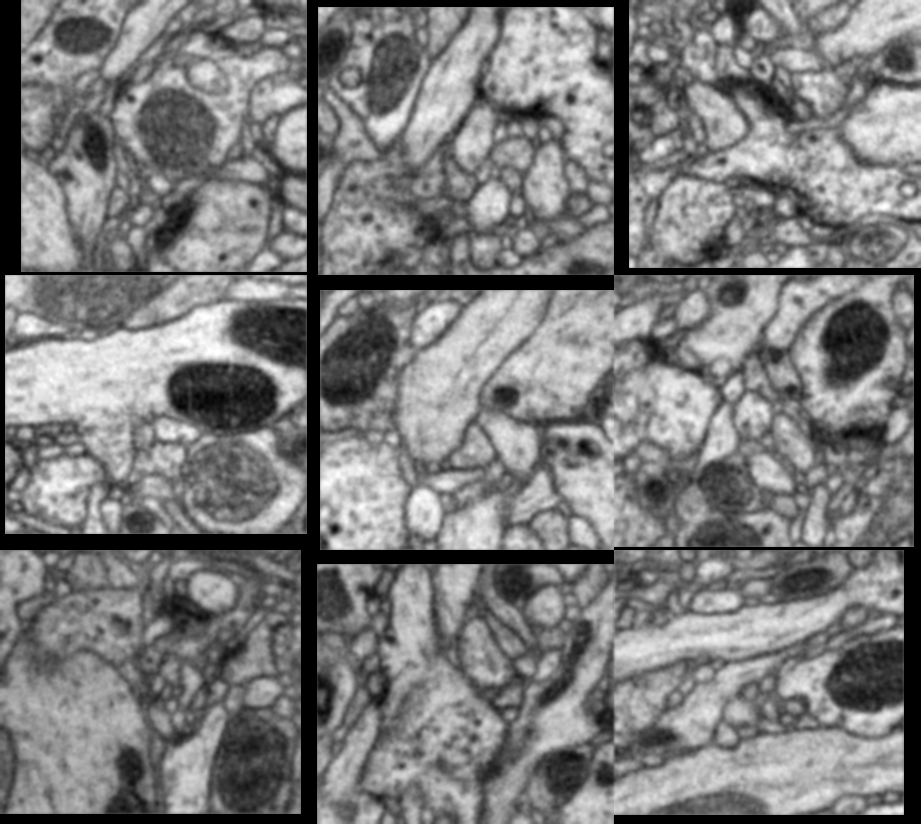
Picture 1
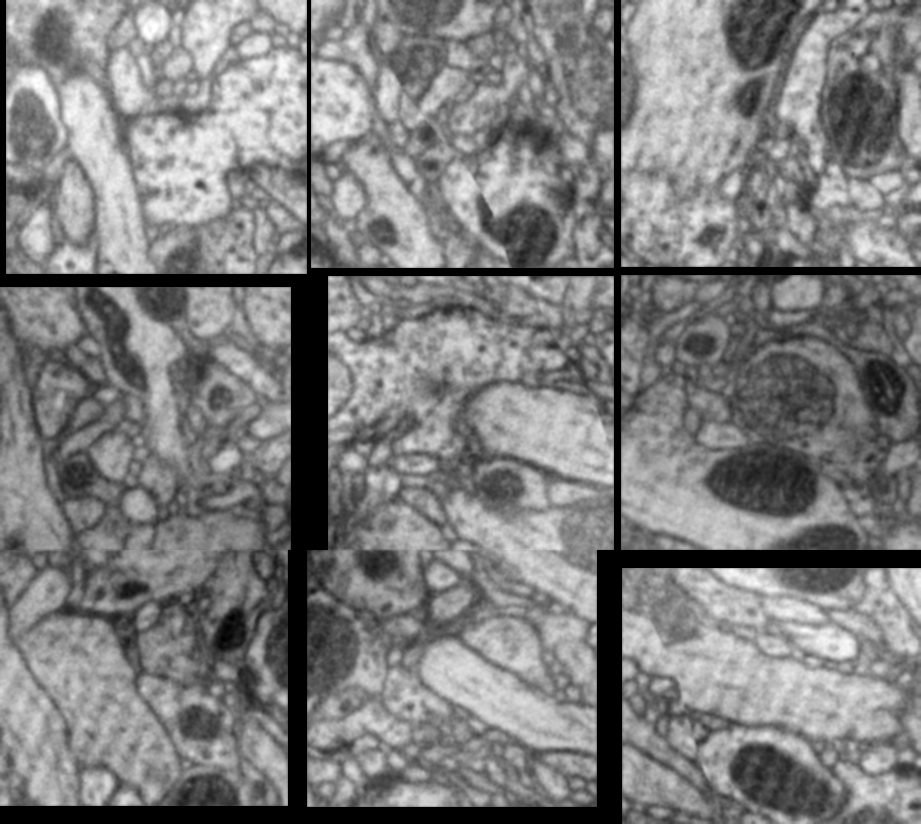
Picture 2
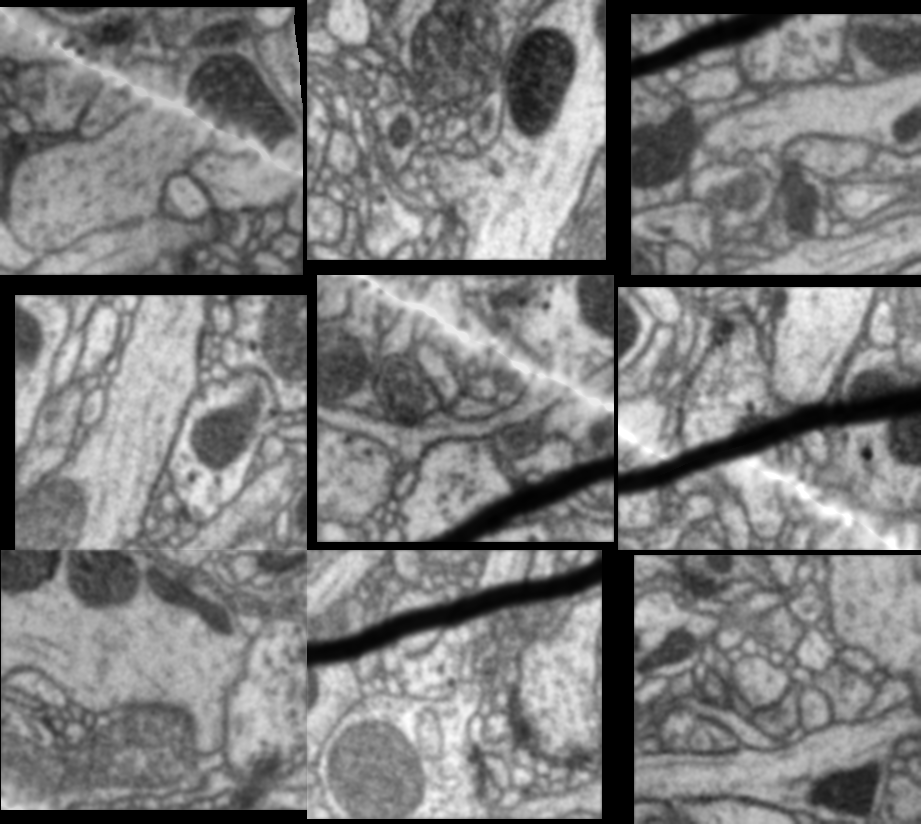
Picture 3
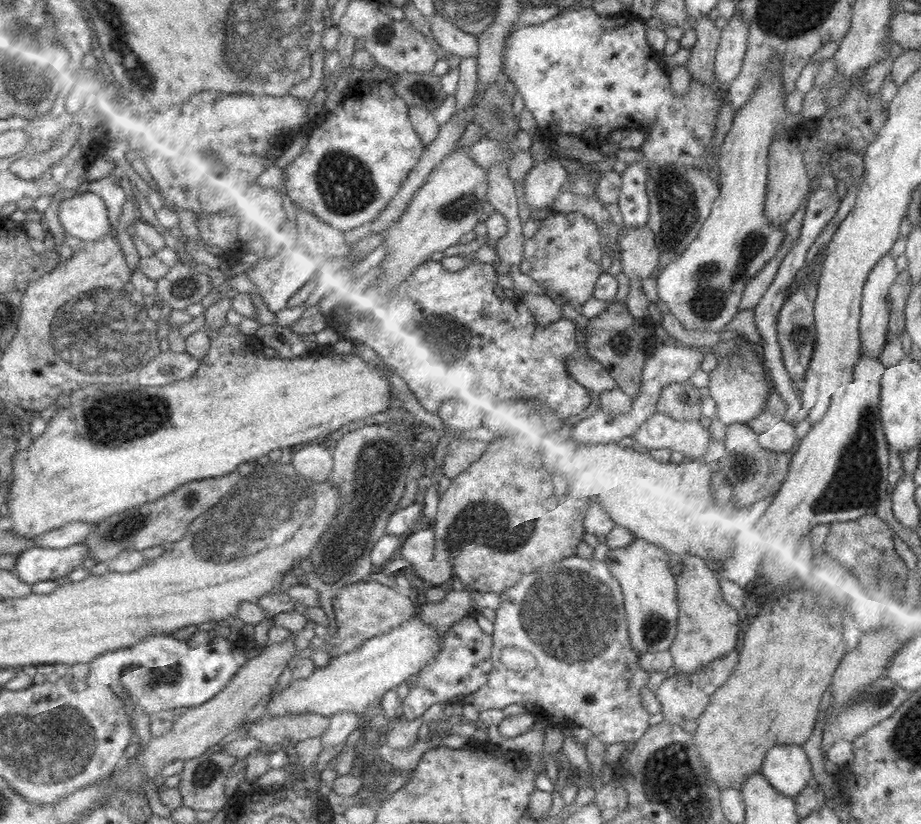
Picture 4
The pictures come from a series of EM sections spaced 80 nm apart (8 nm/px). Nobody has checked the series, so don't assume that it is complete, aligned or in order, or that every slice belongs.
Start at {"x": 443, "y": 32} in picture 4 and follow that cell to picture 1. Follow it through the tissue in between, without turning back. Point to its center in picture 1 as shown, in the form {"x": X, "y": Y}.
{"x": 768, "y": 472}

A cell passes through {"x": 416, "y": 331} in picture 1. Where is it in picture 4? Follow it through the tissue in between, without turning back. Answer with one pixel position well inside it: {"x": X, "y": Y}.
{"x": 913, "y": 665}

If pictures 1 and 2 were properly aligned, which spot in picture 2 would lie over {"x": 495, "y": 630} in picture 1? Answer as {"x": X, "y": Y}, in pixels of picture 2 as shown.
{"x": 68, "y": 427}

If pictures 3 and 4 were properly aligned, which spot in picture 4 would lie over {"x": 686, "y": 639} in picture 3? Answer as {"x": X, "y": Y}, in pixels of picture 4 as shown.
{"x": 701, "y": 317}

